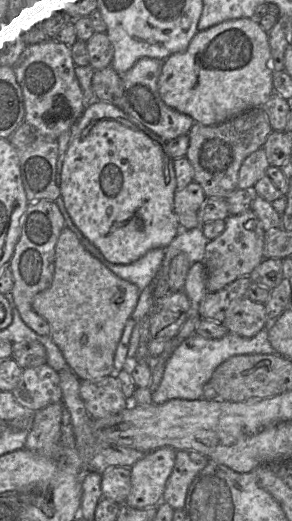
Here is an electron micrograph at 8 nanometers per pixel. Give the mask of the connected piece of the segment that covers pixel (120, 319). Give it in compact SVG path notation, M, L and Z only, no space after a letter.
M65 227L55 247L55 271L52 284L34 296L32 307L47 321L52 341L57 345L74 374L81 381L95 380L116 374L114 370L115 351L126 322L135 310L140 293L141 291L135 284L111 272L81 244L72 230Z

